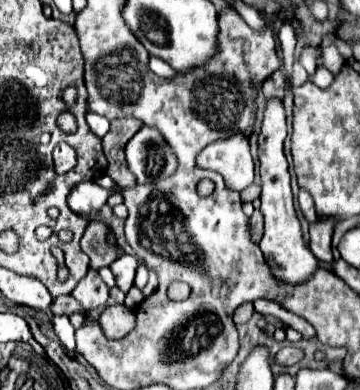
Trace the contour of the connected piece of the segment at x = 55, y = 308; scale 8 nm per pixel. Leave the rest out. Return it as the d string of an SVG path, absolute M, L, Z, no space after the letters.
M60 296L60 298L54 298L52 304L50 304L50 310L54 316L58 314L72 314L72 312L82 312L80 304L72 298L72 296Z

